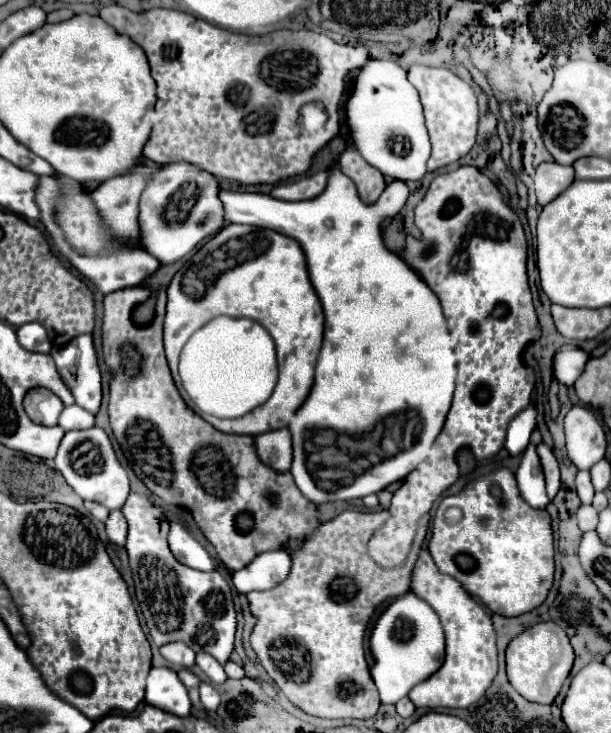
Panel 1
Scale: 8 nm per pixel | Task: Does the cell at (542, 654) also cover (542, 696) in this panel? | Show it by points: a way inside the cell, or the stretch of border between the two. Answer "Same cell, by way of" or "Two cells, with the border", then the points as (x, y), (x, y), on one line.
Same cell, by way of (541, 675)

